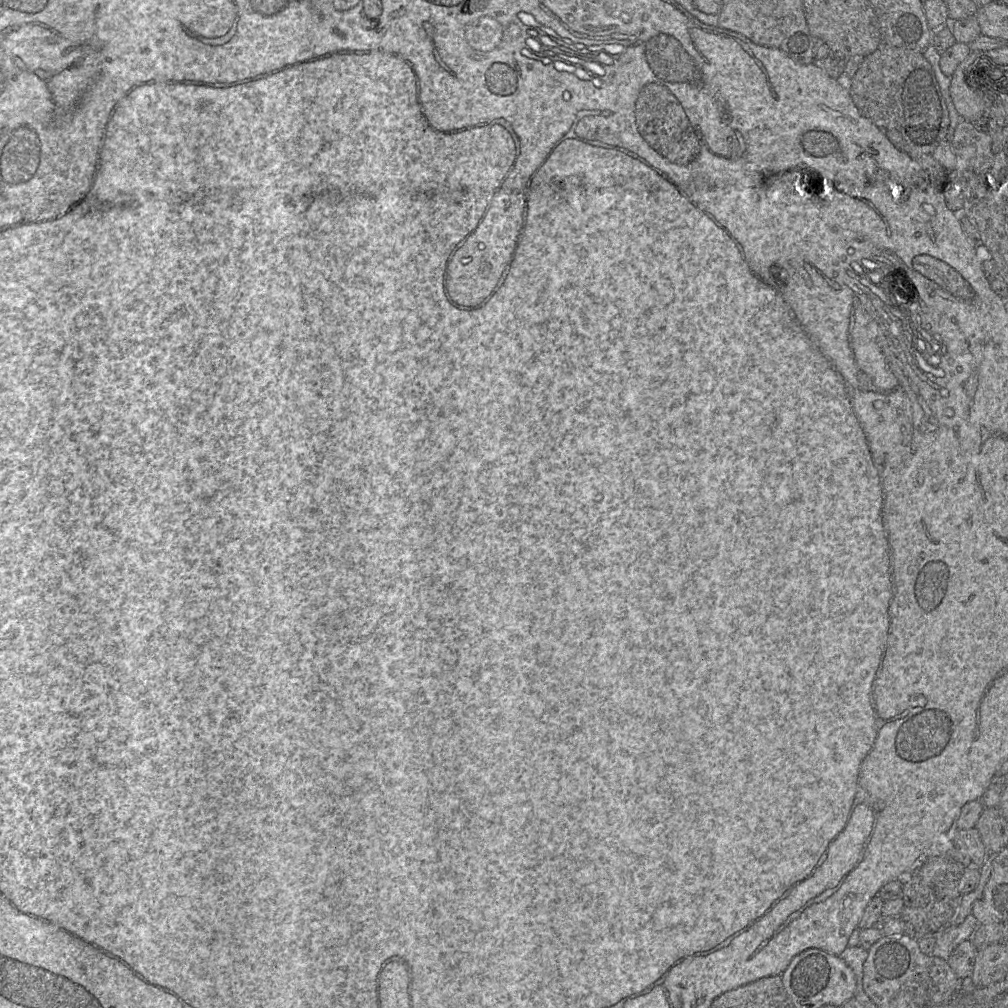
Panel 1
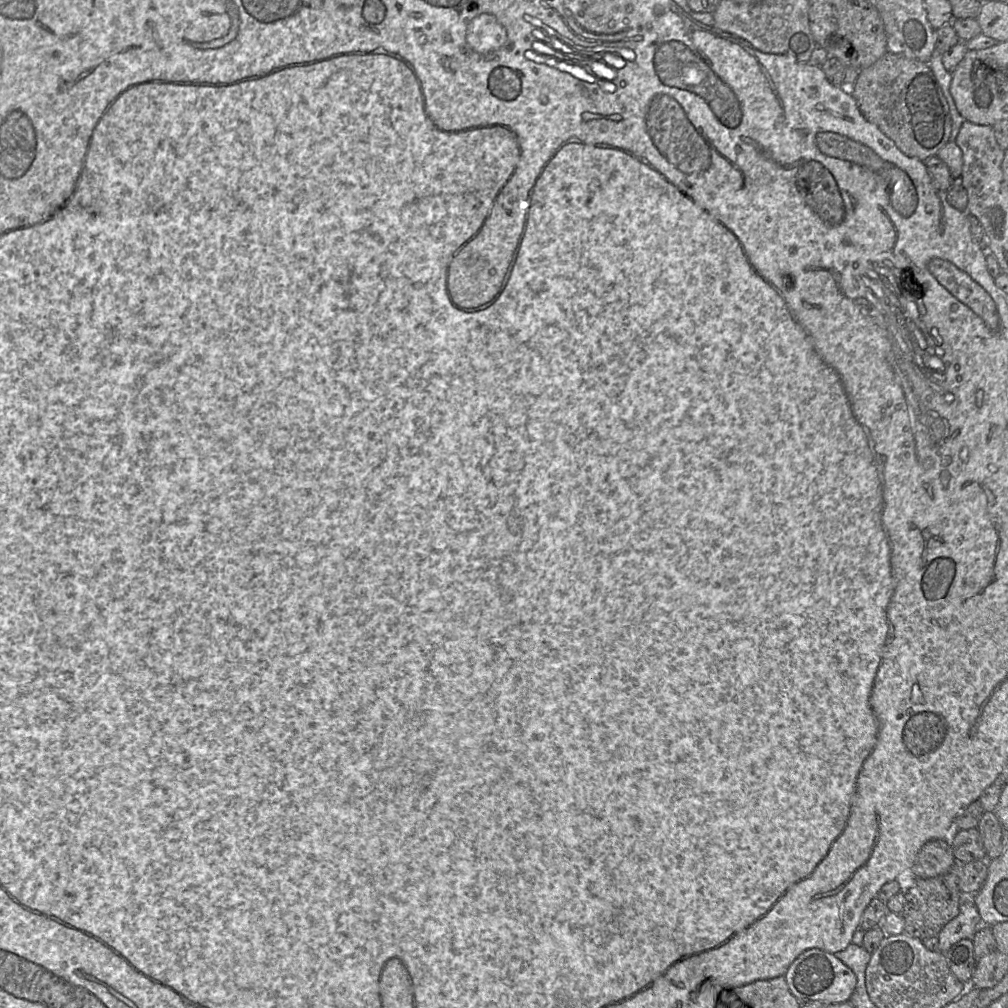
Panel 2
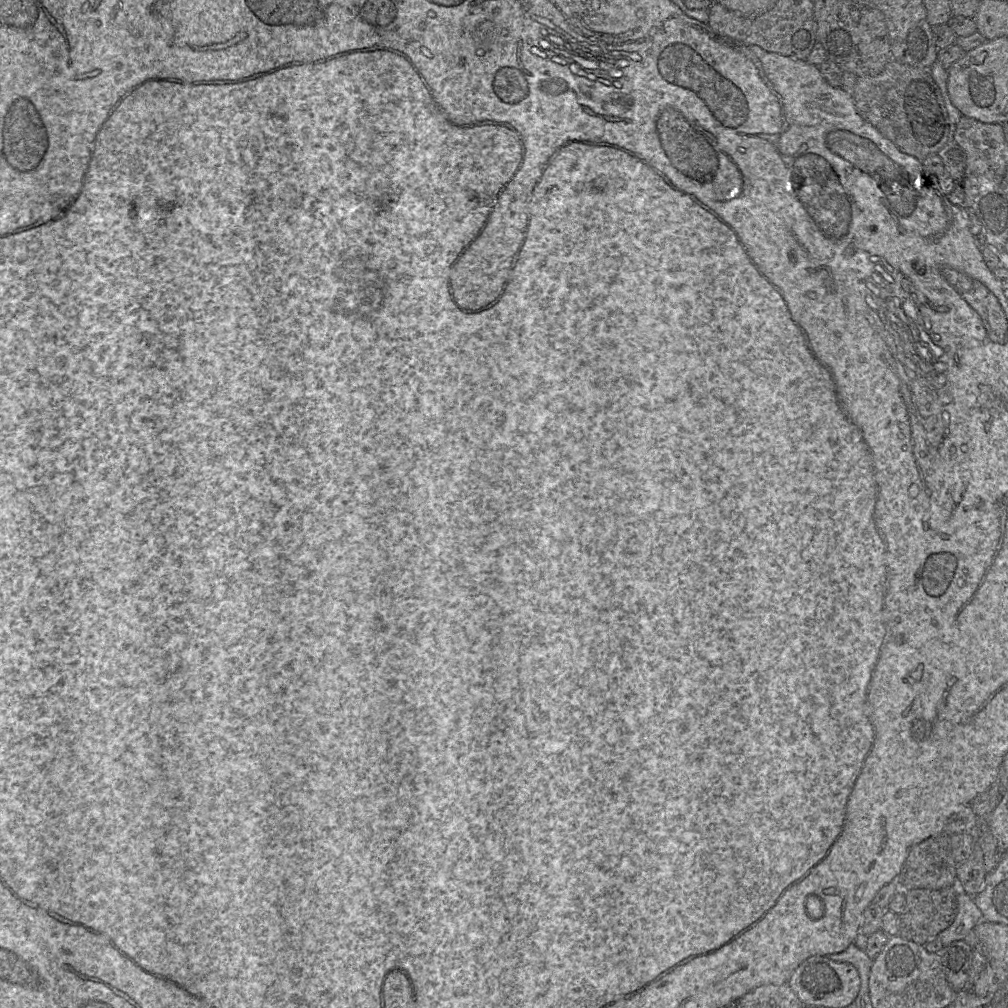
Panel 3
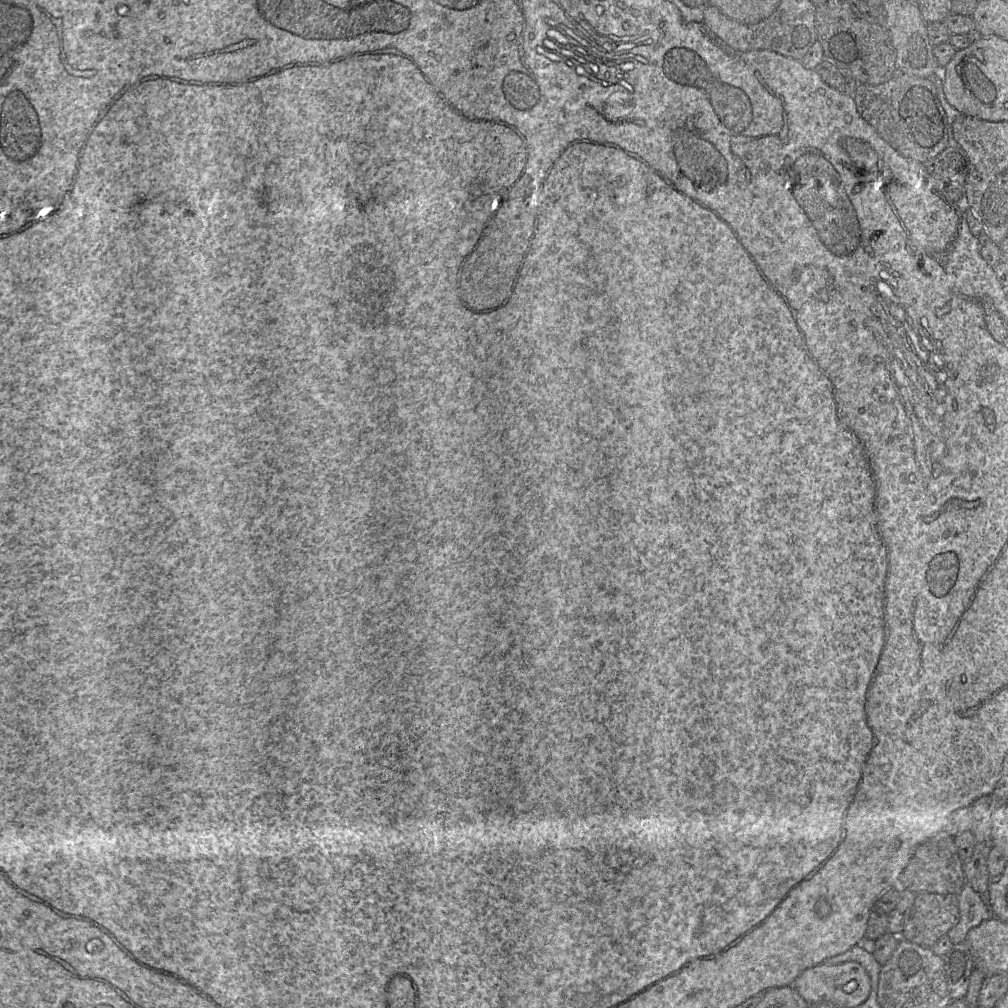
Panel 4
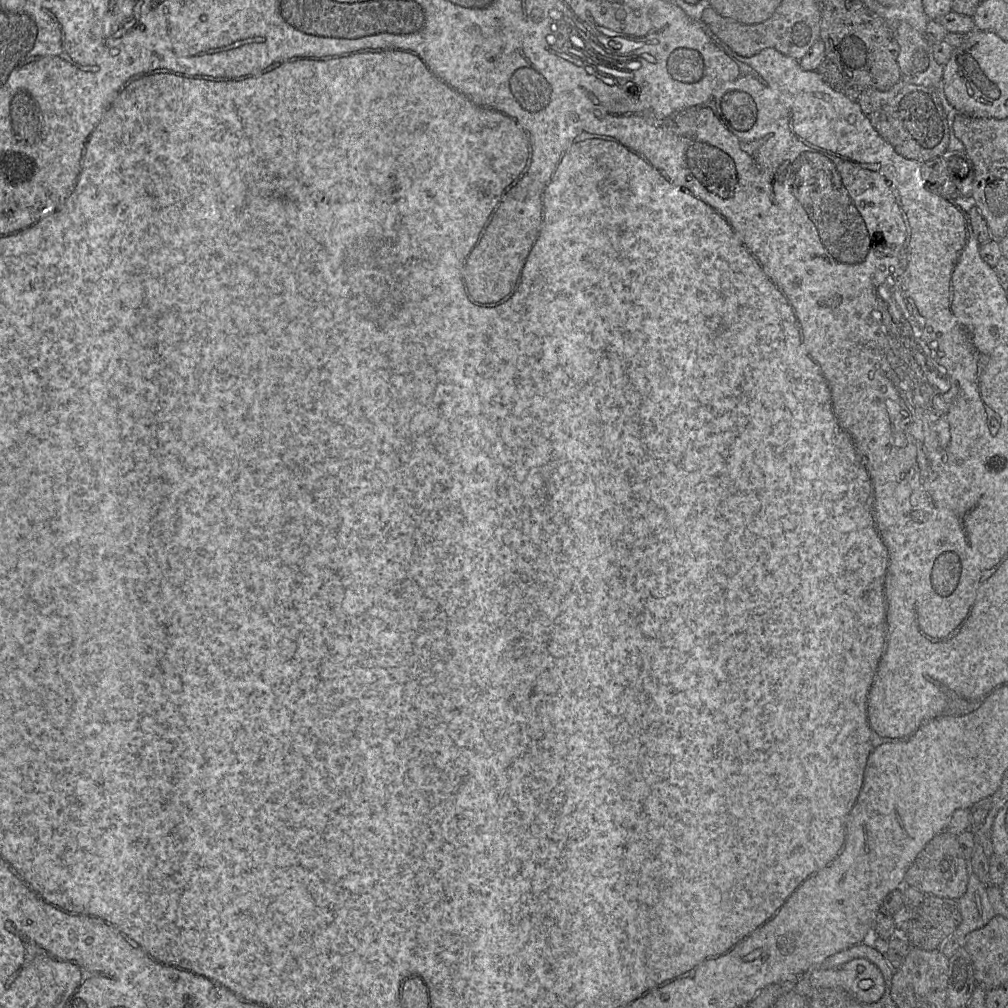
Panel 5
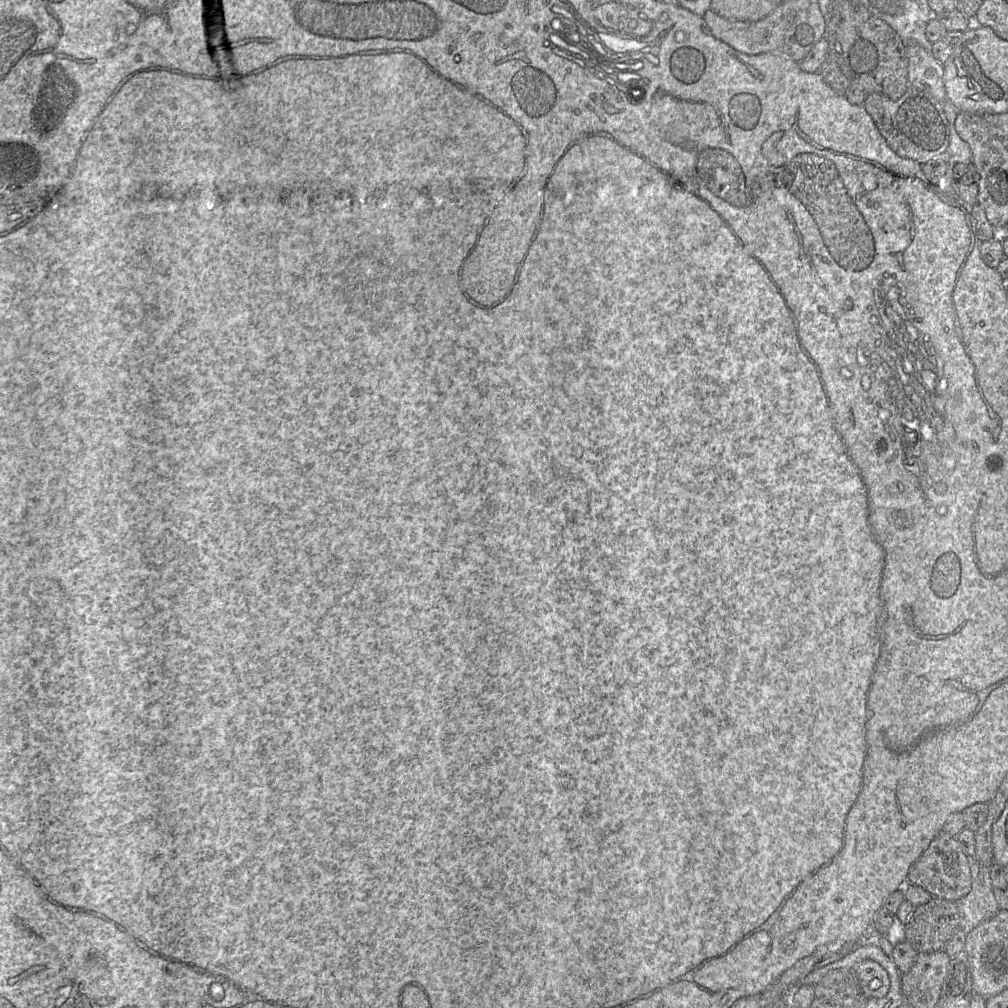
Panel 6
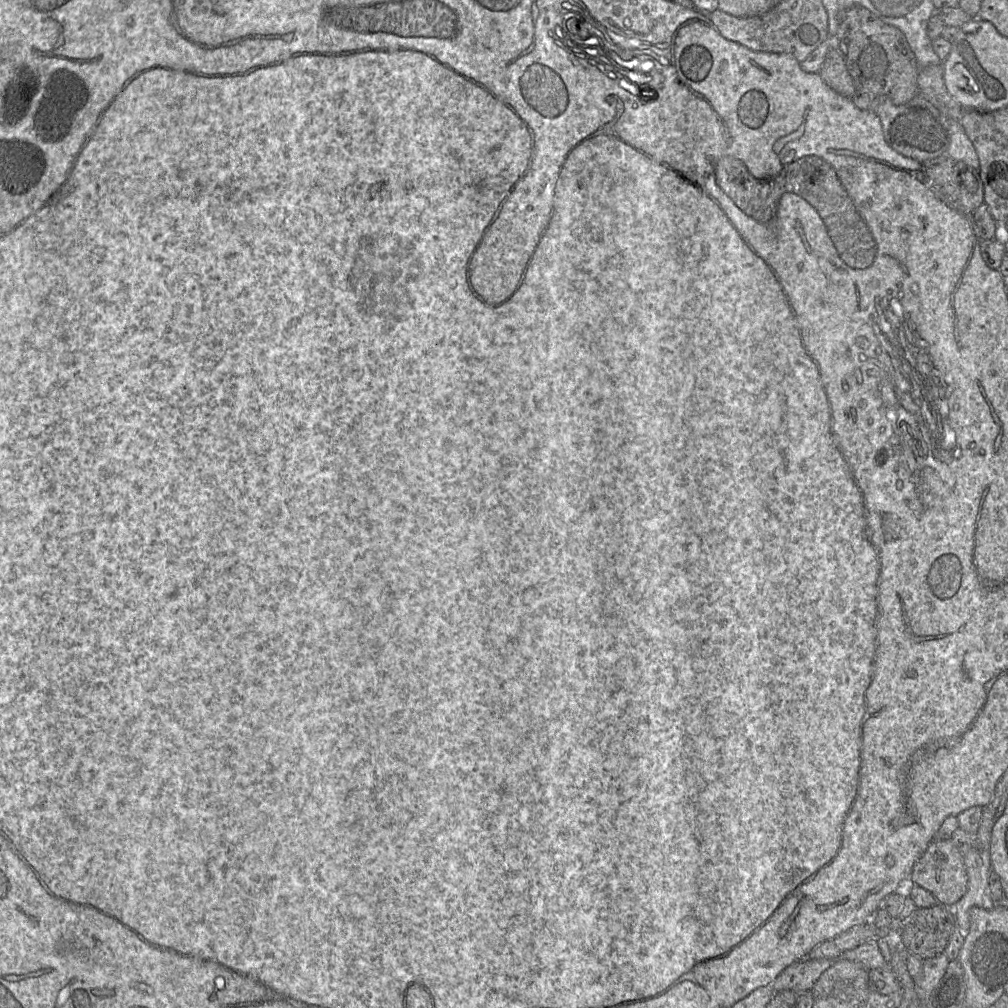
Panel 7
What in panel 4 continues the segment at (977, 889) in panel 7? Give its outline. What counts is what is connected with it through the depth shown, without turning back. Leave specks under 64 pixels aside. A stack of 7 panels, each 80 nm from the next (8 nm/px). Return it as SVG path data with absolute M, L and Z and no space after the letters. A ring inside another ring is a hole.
M965 882L957 896L960 919L946 934L953 944L965 942L972 928L993 917L990 907L985 902L985 896L975 892L968 883Z

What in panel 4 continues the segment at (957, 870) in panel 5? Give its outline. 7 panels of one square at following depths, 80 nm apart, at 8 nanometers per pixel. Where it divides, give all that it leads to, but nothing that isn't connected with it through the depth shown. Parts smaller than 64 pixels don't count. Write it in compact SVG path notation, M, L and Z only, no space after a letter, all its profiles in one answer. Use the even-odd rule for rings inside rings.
M941 831L916 848L908 865L899 876L899 886L916 894L929 892L958 895L966 882L963 863L959 857L954 836Z

